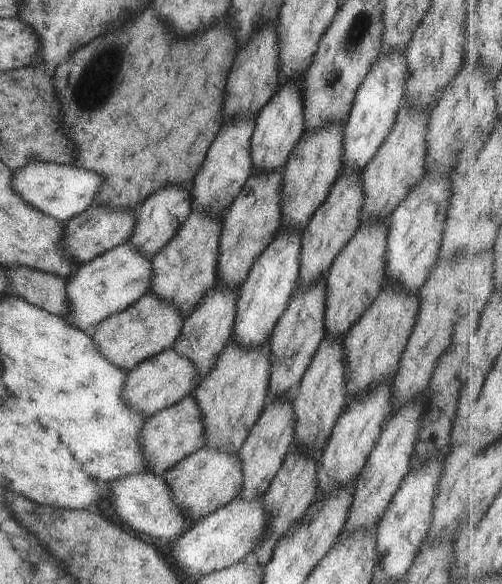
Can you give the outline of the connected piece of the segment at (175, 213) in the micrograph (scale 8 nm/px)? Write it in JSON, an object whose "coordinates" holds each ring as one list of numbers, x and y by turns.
{"coordinates":[[176,185,163,186,148,195,142,204,132,209,134,222,132,232,128,235,124,244,131,245,131,248,147,259,150,259,163,248,163,246,174,236,179,226,191,213,191,196,189,191]]}

